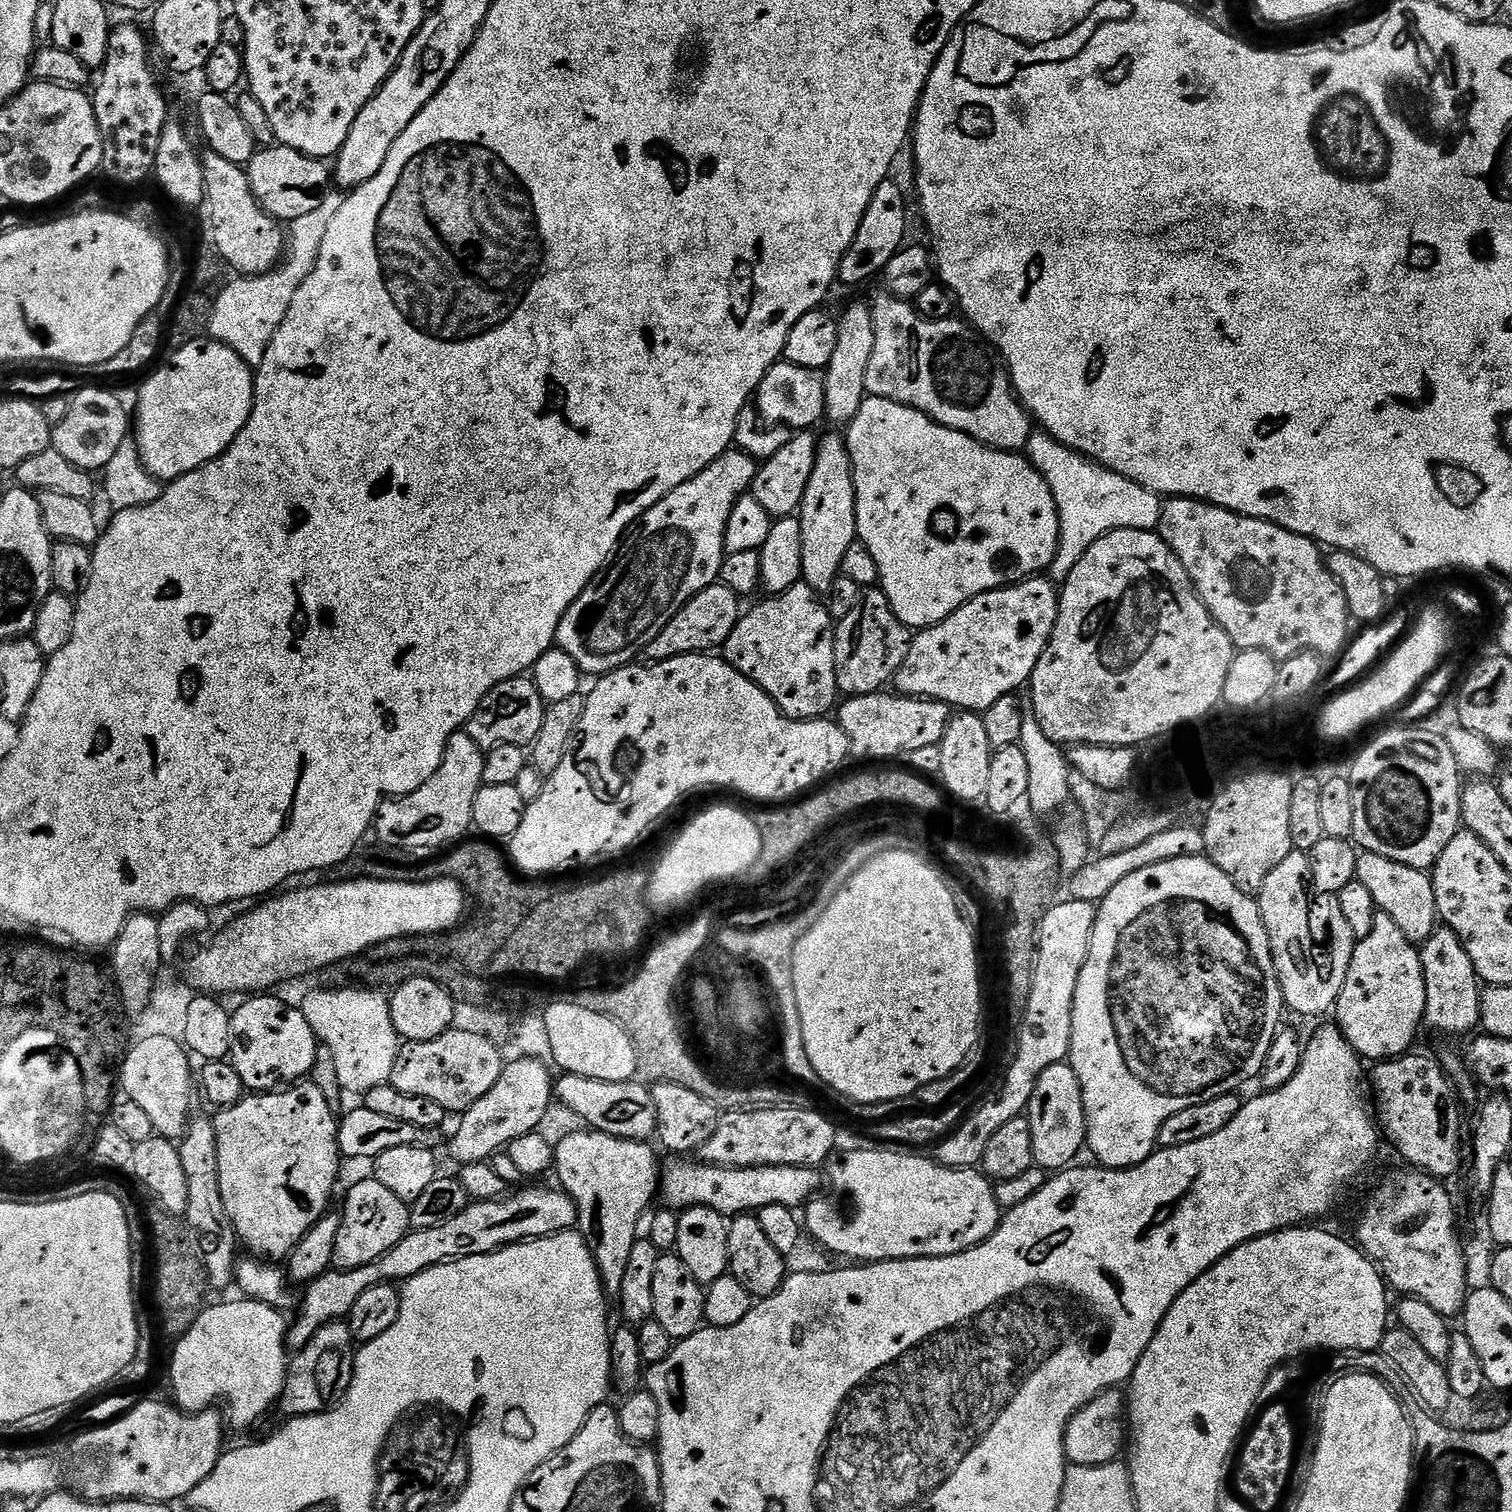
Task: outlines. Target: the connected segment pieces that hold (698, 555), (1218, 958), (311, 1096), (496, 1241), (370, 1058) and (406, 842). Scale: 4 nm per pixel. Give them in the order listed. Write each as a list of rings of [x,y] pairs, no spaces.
[[[729,450],[724,452],[717,460],[710,462],[710,466],[706,466],[706,470],[702,470],[697,476],[690,478],[690,482],[682,482],[682,486],[670,490],[670,494],[666,494],[666,498],[662,498],[654,506],[650,506],[650,510],[646,510],[640,515],[639,520],[632,525],[630,531],[625,535],[620,547],[613,552],[610,563],[589,582],[586,590],[582,590],[582,594],[576,599],[574,606],[570,606],[570,610],[566,610],[566,614],[558,626],[556,644],[579,666],[581,673],[588,675],[589,672],[592,678],[599,678],[616,668],[622,668],[633,663],[643,653],[645,646],[654,642],[654,638],[658,638],[658,634],[672,621],[674,614],[678,614],[678,610],[682,610],[682,606],[686,606],[686,602],[690,602],[699,592],[706,590],[711,584],[717,583],[720,567],[726,555],[724,535],[726,534],[726,526],[730,522],[730,514],[734,510],[734,506],[740,501],[740,497],[751,489],[757,467],[757,461],[742,451]]]
[[[1187,856],[1158,862],[1142,870],[1134,870],[1106,898],[1099,901],[1096,910],[1096,921],[1088,947],[1088,957],[1082,966],[1078,986],[1074,994],[1074,1014],[1072,1015],[1072,1037],[1068,1055],[1078,1082],[1082,1082],[1082,1102],[1086,1110],[1087,1151],[1096,1155],[1095,1163],[1105,1168],[1133,1168],[1147,1156],[1157,1151],[1156,1139],[1162,1122],[1174,1118],[1178,1110],[1210,1102],[1219,1096],[1231,1096],[1247,1080],[1261,1075],[1266,1062],[1266,1054],[1281,1027],[1280,1015],[1286,1012],[1284,995],[1274,970],[1274,958],[1270,950],[1270,938],[1262,922],[1259,903],[1249,893],[1238,890],[1218,866],[1204,856]]]
[[[300,1082],[295,1086],[289,1087],[287,1090],[273,1090],[270,1092],[265,1092],[263,1094],[248,1094],[245,1095],[244,1099],[240,1100],[234,1106],[230,1106],[229,1108],[221,1108],[219,1111],[215,1113],[214,1123],[216,1125],[216,1137],[218,1138],[218,1182],[222,1186],[222,1202],[226,1205],[226,1214],[230,1214],[230,1222],[234,1226],[234,1230],[236,1231],[237,1241],[241,1245],[244,1244],[249,1248],[251,1255],[253,1257],[267,1260],[269,1262],[280,1262],[285,1258],[291,1256],[292,1251],[298,1246],[298,1242],[302,1242],[302,1238],[309,1230],[311,1230],[317,1222],[324,1217],[325,1212],[329,1211],[330,1205],[328,1204],[332,1200],[332,1191],[336,1188],[336,1175],[340,1172],[340,1163],[342,1163],[342,1157],[340,1154],[340,1147],[338,1146],[338,1116],[331,1112],[329,1103],[326,1102],[326,1099],[322,1096],[322,1091],[318,1090],[318,1086],[311,1082]]]
[[[559,1187],[524,1188],[521,1192],[513,1191],[499,1200],[477,1200],[469,1203],[462,1214],[450,1218],[434,1230],[417,1228],[394,1246],[382,1258],[354,1270],[329,1270],[303,1289],[304,1301],[300,1304],[300,1317],[291,1321],[286,1343],[289,1349],[299,1350],[318,1334],[327,1324],[343,1321],[354,1310],[354,1302],[370,1286],[403,1282],[422,1274],[426,1269],[450,1260],[460,1260],[464,1256],[481,1256],[487,1252],[496,1252],[510,1244],[522,1244],[525,1240],[541,1240],[543,1236],[557,1236],[577,1227],[575,1202]]]
[[[317,987],[302,1003],[302,1011],[306,1022],[314,1030],[317,1041],[328,1047],[334,1056],[335,1069],[338,1070],[338,1081],[345,1093],[357,1092],[363,1094],[374,1090],[378,1086],[389,1083],[392,1079],[394,1062],[398,1058],[402,1041],[400,1035],[394,1030],[392,1005],[389,997],[383,991],[371,988],[333,988]]]
[[[467,730],[453,734],[450,742],[446,742],[442,766],[438,766],[438,770],[434,770],[434,774],[430,774],[430,778],[426,778],[426,782],[422,782],[418,790],[405,796],[385,799],[381,804],[374,821],[374,836],[376,832],[382,843],[389,844],[392,848],[400,848],[396,850],[440,847],[443,849],[467,837],[472,828],[474,798],[484,784],[482,770],[485,755],[485,749],[480,748],[474,738],[470,738]]]

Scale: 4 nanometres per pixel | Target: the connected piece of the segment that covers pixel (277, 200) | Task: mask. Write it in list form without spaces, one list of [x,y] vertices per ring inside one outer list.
[[[268,146],[263,150],[258,150],[252,156],[252,161],[246,166],[248,181],[252,187],[252,193],[256,195],[256,200],[275,220],[281,222],[291,222],[294,218],[302,218],[302,214],[310,214],[310,210],[315,210],[318,202],[327,196],[330,191],[330,168],[325,161],[316,159],[315,156],[307,156],[293,148],[283,146]]]

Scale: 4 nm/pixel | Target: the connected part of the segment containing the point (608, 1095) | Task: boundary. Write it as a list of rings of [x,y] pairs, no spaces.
[[[561,1075],[554,1084],[554,1096],[565,1104],[589,1129],[605,1132],[618,1139],[647,1141],[656,1136],[656,1111],[651,1091],[643,1083],[602,1082],[581,1076]]]

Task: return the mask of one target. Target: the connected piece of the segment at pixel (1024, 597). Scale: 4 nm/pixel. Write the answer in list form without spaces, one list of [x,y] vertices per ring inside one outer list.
[[[1043,575],[982,594],[954,610],[942,623],[913,635],[906,662],[896,671],[895,691],[982,714],[998,698],[1013,695],[1020,690],[1016,688],[1031,681],[1034,666],[1050,642],[1059,609],[1057,585]]]

